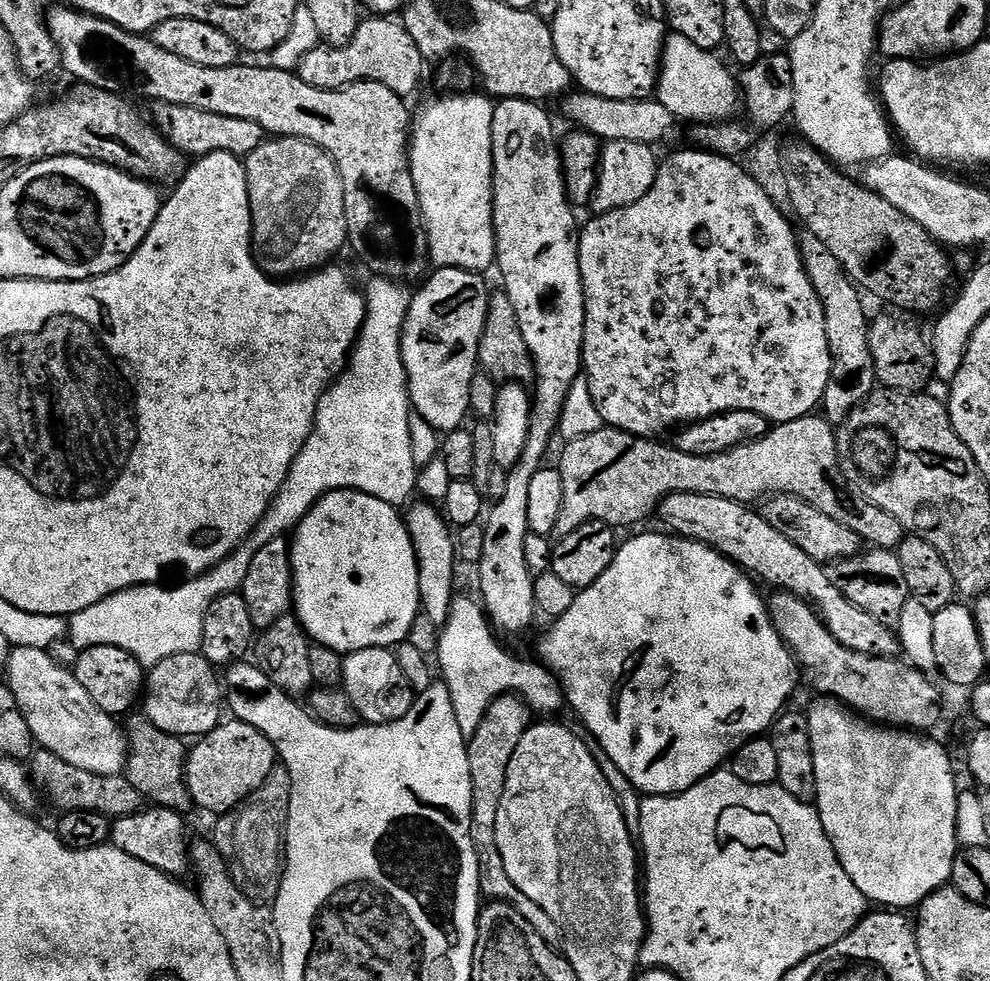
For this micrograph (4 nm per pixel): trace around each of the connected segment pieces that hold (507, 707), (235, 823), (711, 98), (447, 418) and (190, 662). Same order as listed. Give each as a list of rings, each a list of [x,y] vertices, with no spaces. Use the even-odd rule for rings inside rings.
[[[515,694],[500,696],[490,706],[490,710],[486,710],[486,714],[482,718],[482,726],[478,726],[478,730],[468,740],[468,761],[470,762],[470,782],[472,783],[472,841],[480,863],[481,897],[492,902],[514,905],[518,914],[522,914],[522,918],[526,918],[526,922],[530,922],[530,926],[534,926],[534,930],[538,930],[538,934],[542,934],[542,938],[547,944],[556,946],[561,943],[562,937],[554,918],[550,918],[546,914],[546,910],[542,910],[542,906],[538,906],[538,902],[530,902],[530,898],[526,898],[526,894],[522,894],[522,890],[518,890],[518,886],[514,886],[514,882],[510,882],[510,874],[506,874],[506,866],[502,866],[502,854],[498,854],[498,838],[494,834],[494,826],[498,822],[498,806],[502,802],[502,794],[506,790],[506,774],[510,770],[510,758],[514,758],[514,750],[518,750],[518,742],[522,742],[522,734],[526,734],[526,730],[532,727],[533,723],[532,709],[519,696]]]
[[[277,766],[270,770],[270,778],[262,782],[262,786],[250,799],[238,805],[234,812],[223,813],[217,819],[220,821],[217,822],[216,829],[210,833],[212,843],[228,863],[232,880],[240,887],[242,894],[257,904],[267,905],[275,901],[280,893],[286,859],[291,793],[290,774],[284,767]]]
[[[672,32],[665,39],[664,54],[660,57],[660,79],[656,81],[655,99],[659,100],[662,106],[666,106],[666,110],[670,110],[670,114],[676,116],[677,121],[696,120],[697,125],[701,124],[723,124],[731,121],[736,111],[742,108],[742,93],[737,77],[732,76],[732,72],[716,57],[715,51],[703,48],[702,46],[694,46],[694,42],[690,42],[690,38],[682,38],[682,34]]]
[[[436,268],[423,281],[424,288],[412,292],[410,310],[400,339],[400,353],[408,375],[408,394],[415,413],[442,433],[454,432],[465,425],[470,412],[471,379],[477,374],[480,358],[480,343],[484,337],[490,287],[485,277],[478,272],[461,268]]]
[[[197,652],[163,659],[149,669],[145,677],[142,714],[152,725],[171,736],[199,738],[212,732],[224,715],[224,690],[215,672],[215,667]]]

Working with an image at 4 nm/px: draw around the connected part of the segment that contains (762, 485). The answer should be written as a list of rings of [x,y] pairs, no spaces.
[[[820,414],[785,420],[788,421],[777,428],[776,425],[769,427],[767,434],[760,440],[746,442],[742,446],[734,446],[734,450],[729,452],[709,456],[682,454],[682,450],[678,450],[671,443],[660,444],[664,442],[656,438],[635,436],[607,426],[598,430],[598,434],[586,434],[586,438],[569,440],[563,445],[564,453],[560,456],[560,464],[558,463],[558,471],[562,478],[562,514],[558,514],[555,535],[562,537],[574,534],[578,526],[586,526],[586,522],[595,520],[609,524],[617,530],[628,528],[631,524],[640,524],[651,512],[653,515],[670,494],[710,494],[718,498],[730,498],[734,502],[749,506],[777,494],[787,494],[822,510],[822,514],[834,518],[834,522],[850,526],[850,530],[857,532],[861,541],[873,549],[899,548],[906,535],[902,522],[898,522],[894,514],[886,514],[882,506],[874,506],[874,502],[861,496],[848,483],[843,470],[840,469],[836,449],[837,429]]]

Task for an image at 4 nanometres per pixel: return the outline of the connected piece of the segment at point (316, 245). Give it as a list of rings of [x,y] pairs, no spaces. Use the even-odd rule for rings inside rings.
[[[293,136],[265,138],[254,154],[243,157],[252,211],[252,254],[273,278],[296,278],[333,263],[349,243],[346,226],[346,194],[338,166],[314,142]]]

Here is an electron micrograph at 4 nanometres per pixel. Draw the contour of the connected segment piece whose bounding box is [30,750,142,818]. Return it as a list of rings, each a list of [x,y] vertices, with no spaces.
[[[43,750],[33,751],[30,757],[30,779],[41,797],[48,799],[49,796],[60,807],[61,813],[93,812],[117,818],[134,815],[142,808],[142,797],[134,786],[130,786],[127,775],[90,774],[90,770],[78,770],[78,766],[70,766],[70,762],[62,762],[62,758]]]

